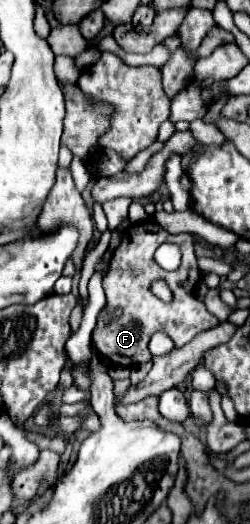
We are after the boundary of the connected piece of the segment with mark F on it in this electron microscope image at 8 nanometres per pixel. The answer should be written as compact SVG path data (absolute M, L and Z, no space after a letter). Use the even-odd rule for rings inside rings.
M153 222L153 232L147 230L143 224L133 224L123 232L121 246L113 252L111 268L103 278L103 288L107 294L107 306L101 312L97 326L93 330L93 346L95 350L109 360L113 366L137 366L137 362L149 362L151 354L147 350L147 342L155 332L165 332L174 341L176 348L191 342L199 332L209 330L219 324L219 320L207 312L205 304L195 298L195 288L201 282L201 272L197 266L197 256L193 252L193 236L191 234L171 234L159 224ZM135 234L143 234L135 236ZM163 242L177 242L181 244L183 260L175 272L167 272L153 260L155 248ZM129 268L135 268L137 274L129 276ZM157 278L165 278L169 288L173 290L173 302L163 304L149 292L149 284ZM121 310L121 316L109 318L107 312Z

